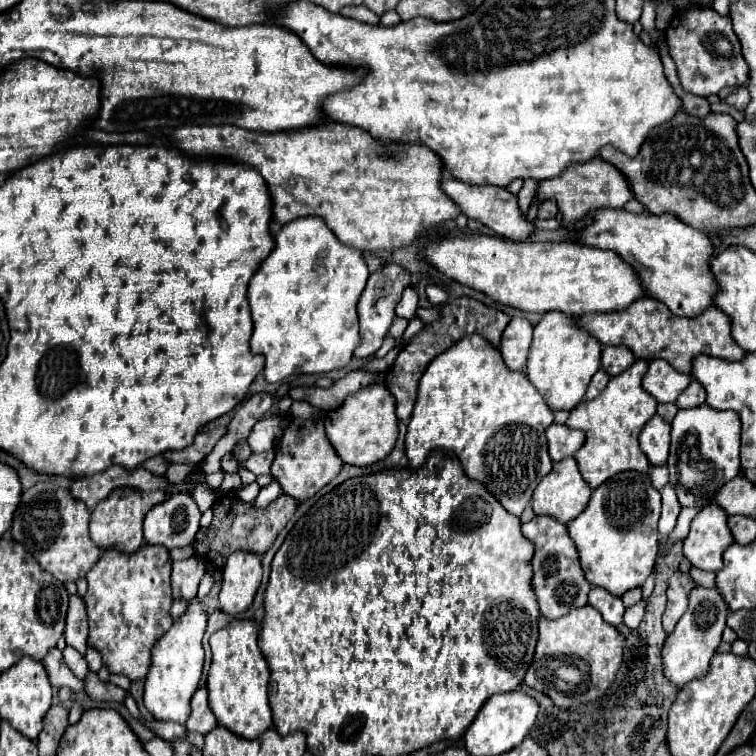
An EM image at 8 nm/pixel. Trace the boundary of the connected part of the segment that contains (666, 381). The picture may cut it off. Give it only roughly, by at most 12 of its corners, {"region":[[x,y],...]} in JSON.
{"region":[[654,358],[642,388],[658,402],[676,402],[692,378]]}

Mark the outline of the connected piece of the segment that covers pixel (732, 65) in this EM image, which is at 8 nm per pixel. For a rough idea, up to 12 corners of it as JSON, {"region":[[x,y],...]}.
{"region":[[694,6],[666,28],[680,84],[710,96],[748,80],[732,20]]}

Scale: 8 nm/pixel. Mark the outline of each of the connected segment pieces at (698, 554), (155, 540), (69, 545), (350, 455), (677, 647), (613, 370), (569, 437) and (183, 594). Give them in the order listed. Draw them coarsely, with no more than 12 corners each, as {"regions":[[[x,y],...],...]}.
{"regions":[[[710,504],[692,520],[682,554],[716,574],[734,538]],[[176,492],[146,514],[144,540],[168,550],[194,542],[200,510]],[[66,488],[22,494],[10,532],[60,582],[102,550]],[[384,384],[350,394],[324,418],[344,464],[372,466],[398,438]],[[696,586],[662,648],[682,688],[706,674],[726,628],[716,586]],[[604,346],[602,368],[610,376],[632,366],[634,354],[626,346]],[[566,424],[548,426],[552,462],[574,456],[584,444],[584,432]],[[172,562],[172,594],[196,598],[204,562]]]}

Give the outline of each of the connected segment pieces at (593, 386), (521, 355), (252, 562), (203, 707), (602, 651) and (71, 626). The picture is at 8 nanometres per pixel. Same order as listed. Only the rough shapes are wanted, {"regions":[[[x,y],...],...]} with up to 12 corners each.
{"regions":[[[600,368],[586,392],[594,400],[608,384],[610,376]],[[508,322],[500,352],[508,370],[524,370],[534,326]],[[232,554],[222,572],[220,610],[248,610],[260,582],[260,556]],[[206,688],[197,689],[184,724],[188,730],[208,734],[216,718],[208,708]],[[596,608],[540,616],[524,678],[560,708],[594,702],[624,636]],[[70,598],[66,644],[86,656],[88,620],[84,600]]]}

